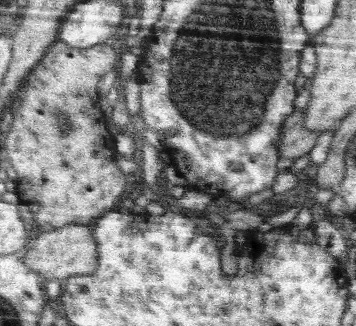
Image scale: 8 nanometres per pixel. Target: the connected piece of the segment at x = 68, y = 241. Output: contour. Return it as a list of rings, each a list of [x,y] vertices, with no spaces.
[[[68,225],[53,231],[38,231],[34,246],[22,255],[27,265],[42,274],[46,282],[70,279],[77,275],[95,274],[100,267],[99,241],[96,240],[93,225]]]

